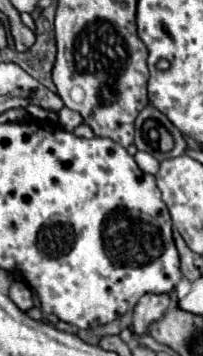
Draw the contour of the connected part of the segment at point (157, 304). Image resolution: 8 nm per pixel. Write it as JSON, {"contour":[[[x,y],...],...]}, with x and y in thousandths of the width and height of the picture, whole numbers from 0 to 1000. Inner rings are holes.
{"contour":[[[700,831],[690,848],[660,865],[660,893],[650,893],[650,927],[680,944],[729,938],[739,910],[788,899],[818,871],[837,865],[837,831]]]}

